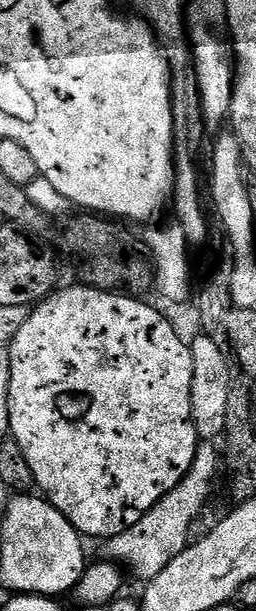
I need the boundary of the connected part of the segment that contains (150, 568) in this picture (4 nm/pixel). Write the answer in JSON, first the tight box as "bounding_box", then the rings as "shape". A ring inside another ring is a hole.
{"bounding_box":[107,442,218,584],"shape":[[[210,442],[199,443],[196,458],[185,478],[164,496],[145,516],[107,541],[107,555],[124,565],[141,581],[147,584],[168,566],[172,558],[179,556],[189,545],[190,528],[206,504],[206,495],[210,492],[210,483],[218,472],[218,452]],[[129,567],[129,568],[128,568]]]}

